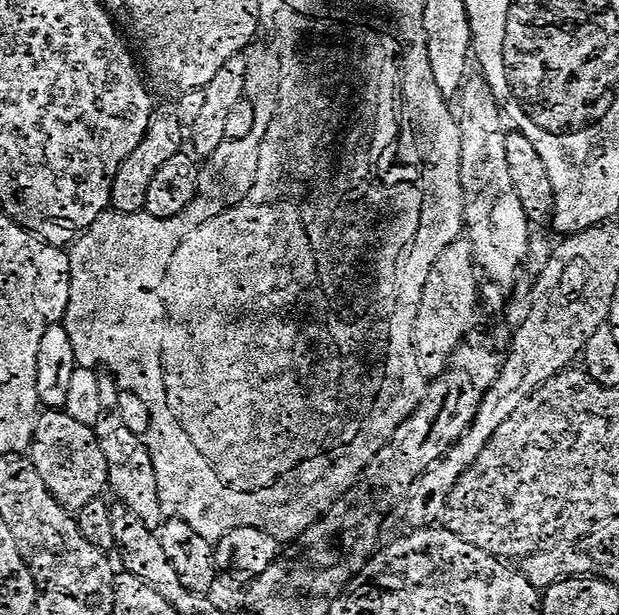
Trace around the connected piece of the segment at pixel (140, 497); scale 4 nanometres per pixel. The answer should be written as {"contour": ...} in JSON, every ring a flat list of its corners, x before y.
{"contour":[[104,373,100,375,98,389,102,396,104,412,98,417,98,425,94,428,98,437,98,445,102,445,102,453,106,453,106,465,108,466,108,487,116,494,119,502,125,503,130,513,135,513,148,528,159,532,166,516,162,509,162,501,158,497,158,463,152,460,148,452,147,442,143,438,130,433,129,427,125,426,119,412,118,399,120,388,117,387,112,376]]}

